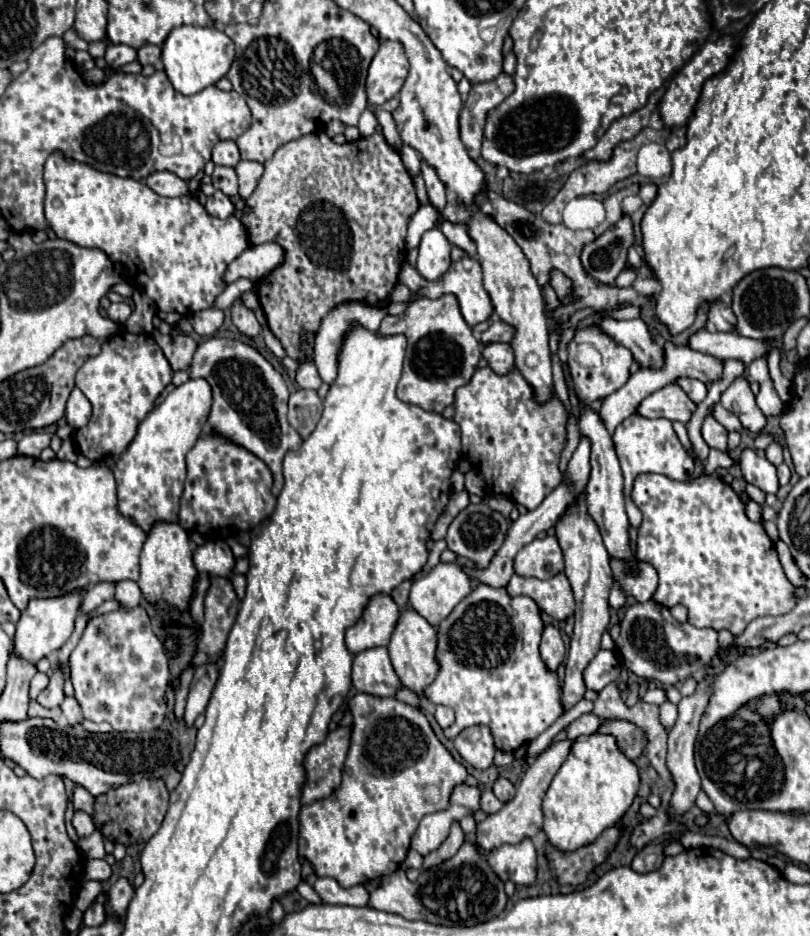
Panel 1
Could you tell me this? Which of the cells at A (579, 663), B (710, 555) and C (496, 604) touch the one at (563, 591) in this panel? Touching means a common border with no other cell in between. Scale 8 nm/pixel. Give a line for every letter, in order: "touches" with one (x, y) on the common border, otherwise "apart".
A: touches (571, 591)
B: apart
C: touches (523, 595)

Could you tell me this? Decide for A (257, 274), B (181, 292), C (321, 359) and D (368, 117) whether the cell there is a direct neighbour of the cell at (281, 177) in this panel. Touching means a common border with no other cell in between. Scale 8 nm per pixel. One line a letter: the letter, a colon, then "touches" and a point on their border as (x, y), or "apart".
A: touches (283, 256)
B: touches (245, 229)
C: touches (344, 303)
D: touches (371, 134)

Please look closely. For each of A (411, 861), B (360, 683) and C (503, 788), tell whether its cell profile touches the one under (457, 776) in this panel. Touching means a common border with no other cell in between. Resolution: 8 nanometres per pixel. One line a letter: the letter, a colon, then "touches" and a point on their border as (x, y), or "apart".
A: touches (405, 858)
B: touches (375, 695)
C: apart

